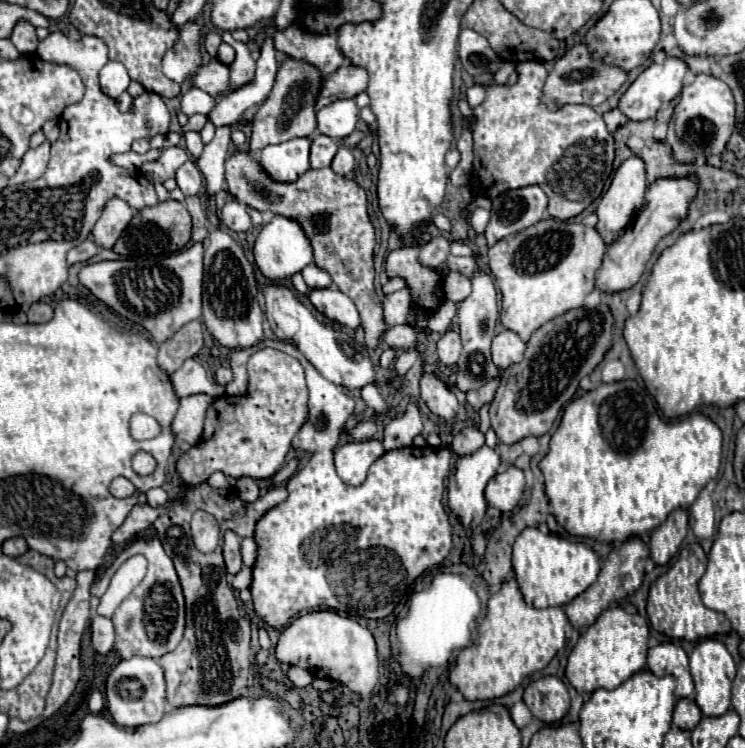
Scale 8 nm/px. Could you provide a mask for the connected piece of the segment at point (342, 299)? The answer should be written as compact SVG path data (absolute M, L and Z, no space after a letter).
M330 284L326 288L310 288L308 298L316 306L316 310L322 312L324 316L328 316L352 330L356 330L360 326L360 314L356 310L354 302L344 292L340 292L336 284Z

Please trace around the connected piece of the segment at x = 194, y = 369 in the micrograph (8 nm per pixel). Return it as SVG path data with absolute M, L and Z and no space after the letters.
M197 358L187 359L183 365L170 376L172 380L172 386L174 386L174 392L178 398L184 398L184 396L190 396L190 394L198 394L198 392L204 392L204 394L222 394L224 386L208 380L208 374L206 374L206 368L201 364Z

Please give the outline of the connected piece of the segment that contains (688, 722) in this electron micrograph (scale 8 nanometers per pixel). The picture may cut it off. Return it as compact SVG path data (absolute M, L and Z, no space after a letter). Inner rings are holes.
M680 698L674 706L674 724L684 730L692 730L702 720L702 712L694 698Z

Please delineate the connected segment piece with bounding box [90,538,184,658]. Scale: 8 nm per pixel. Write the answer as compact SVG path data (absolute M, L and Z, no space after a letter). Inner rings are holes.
M158 538L150 540L136 540L130 544L104 574L92 584L90 592L94 596L102 596L110 584L112 572L118 570L122 562L126 562L134 554L144 554L148 560L148 572L144 580L130 592L130 596L116 608L112 622L116 626L116 650L120 652L122 658L132 658L132 656L150 656L150 658L160 658L168 652L172 652L184 634L184 596L182 588L174 570L172 560L166 556L162 542Z

